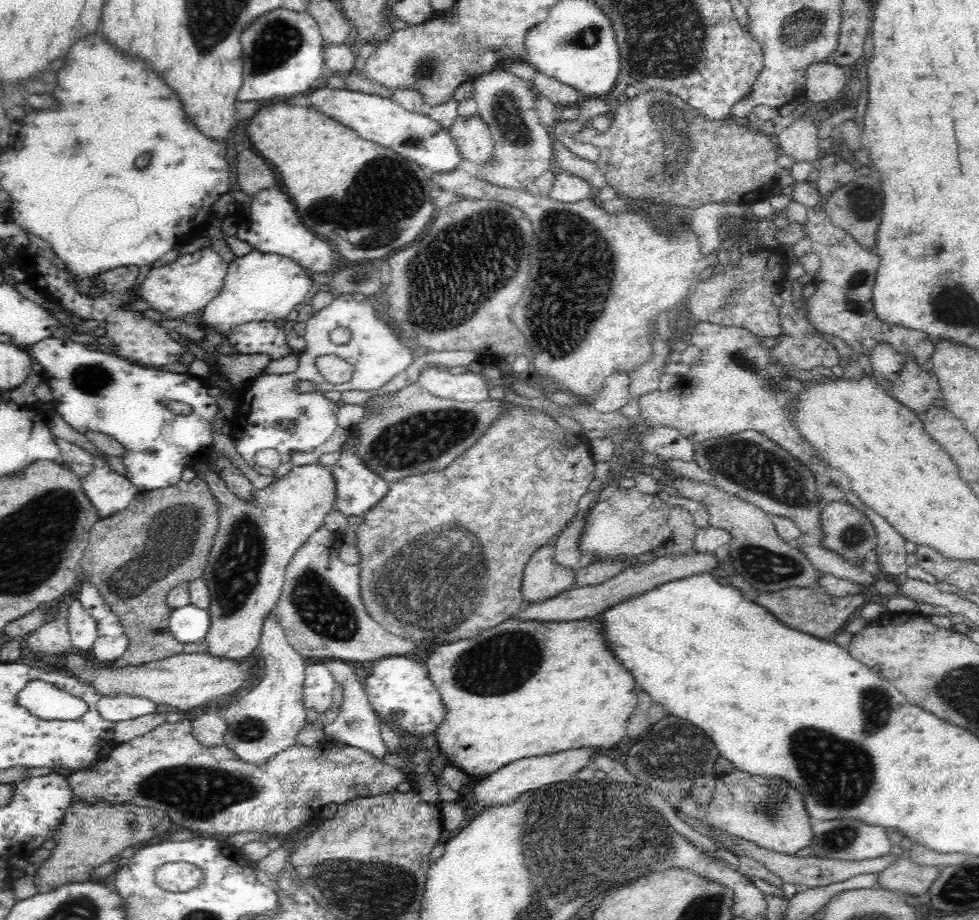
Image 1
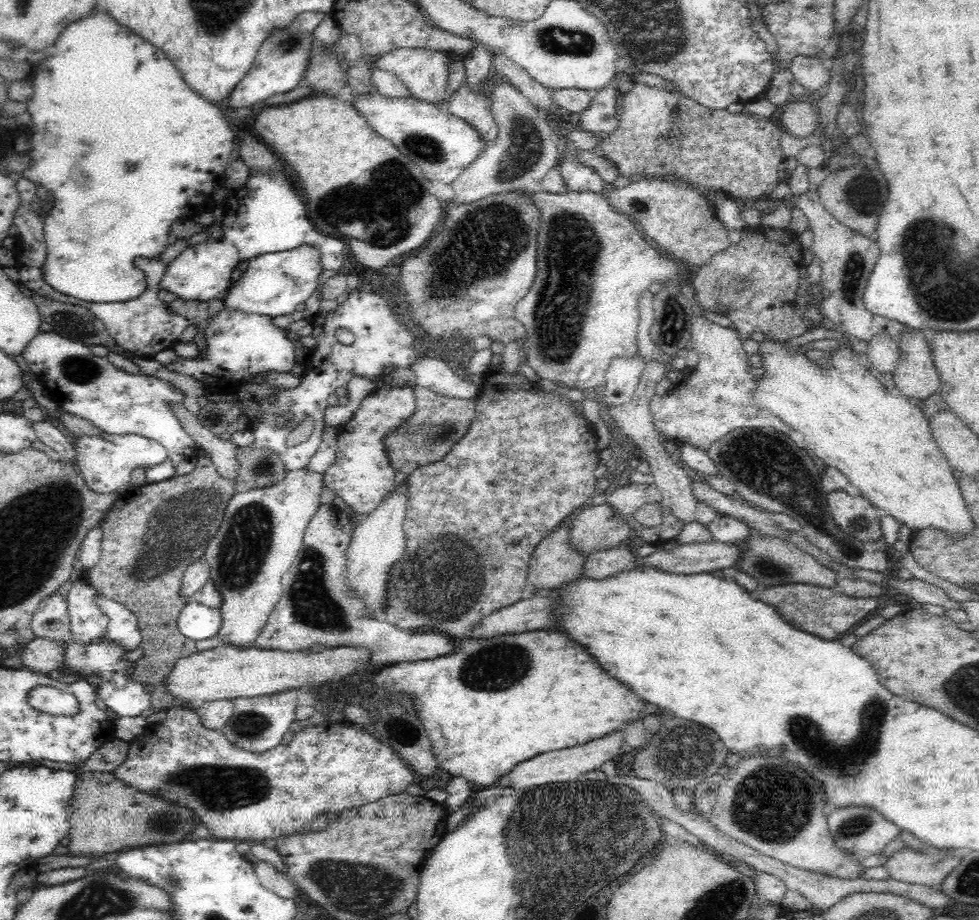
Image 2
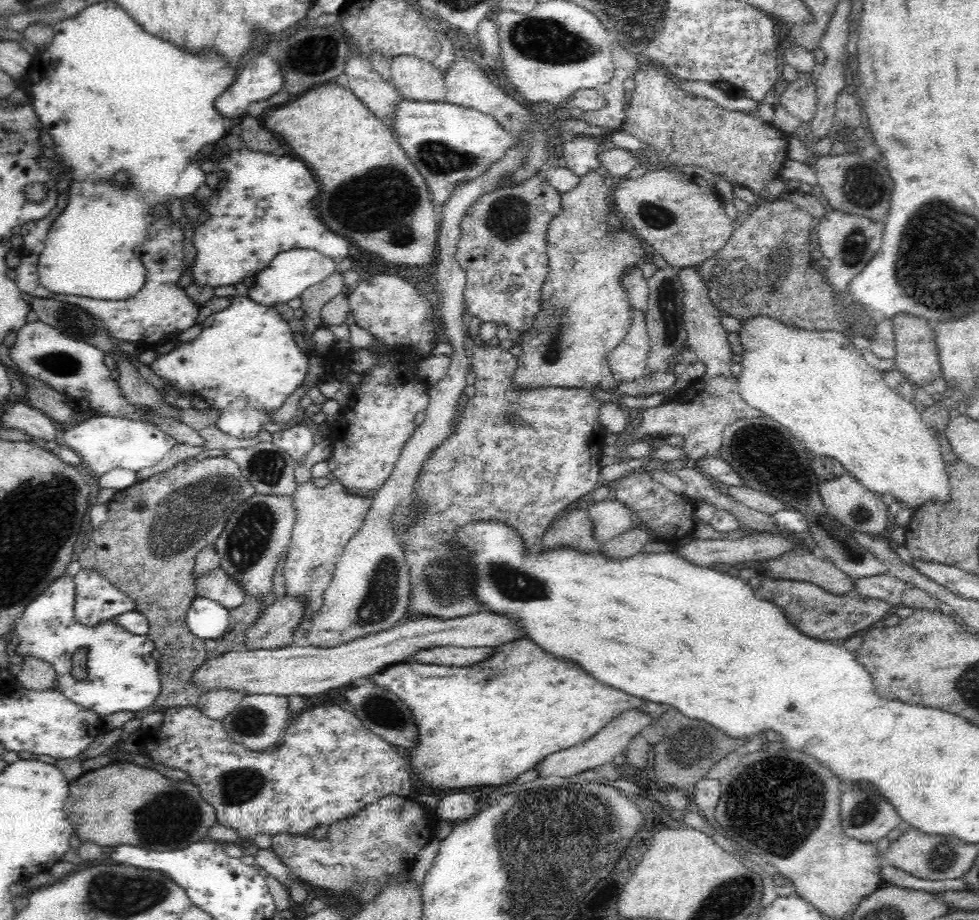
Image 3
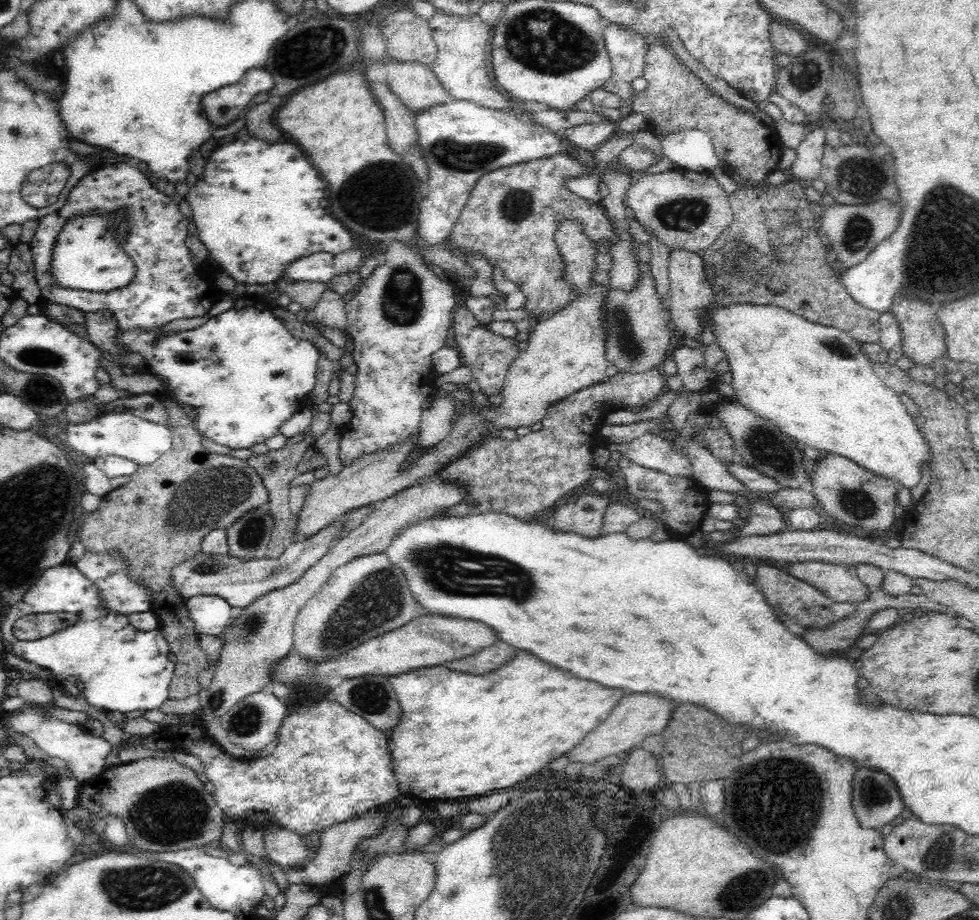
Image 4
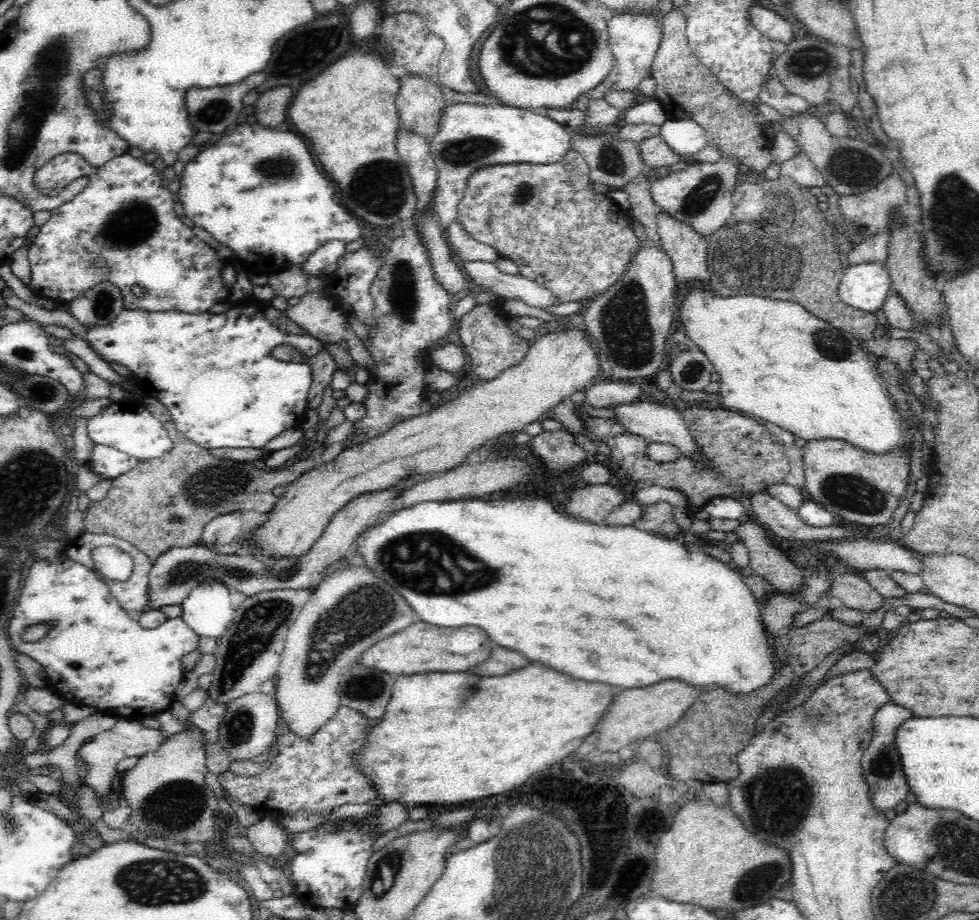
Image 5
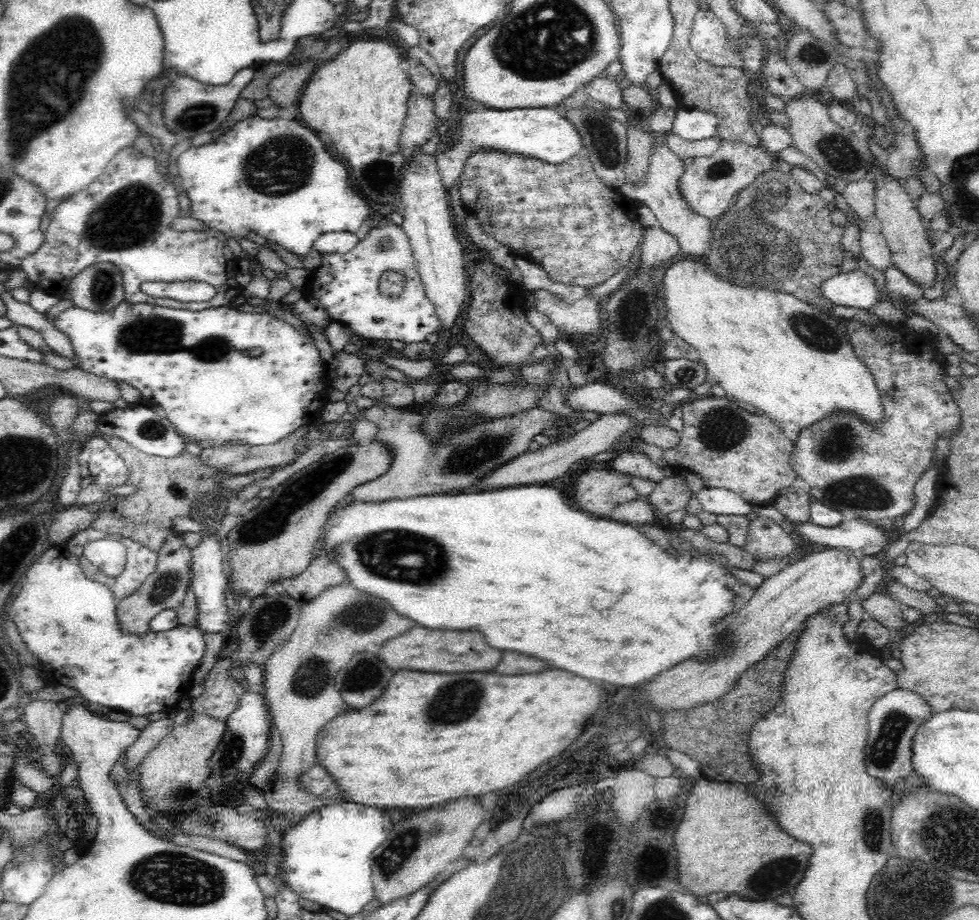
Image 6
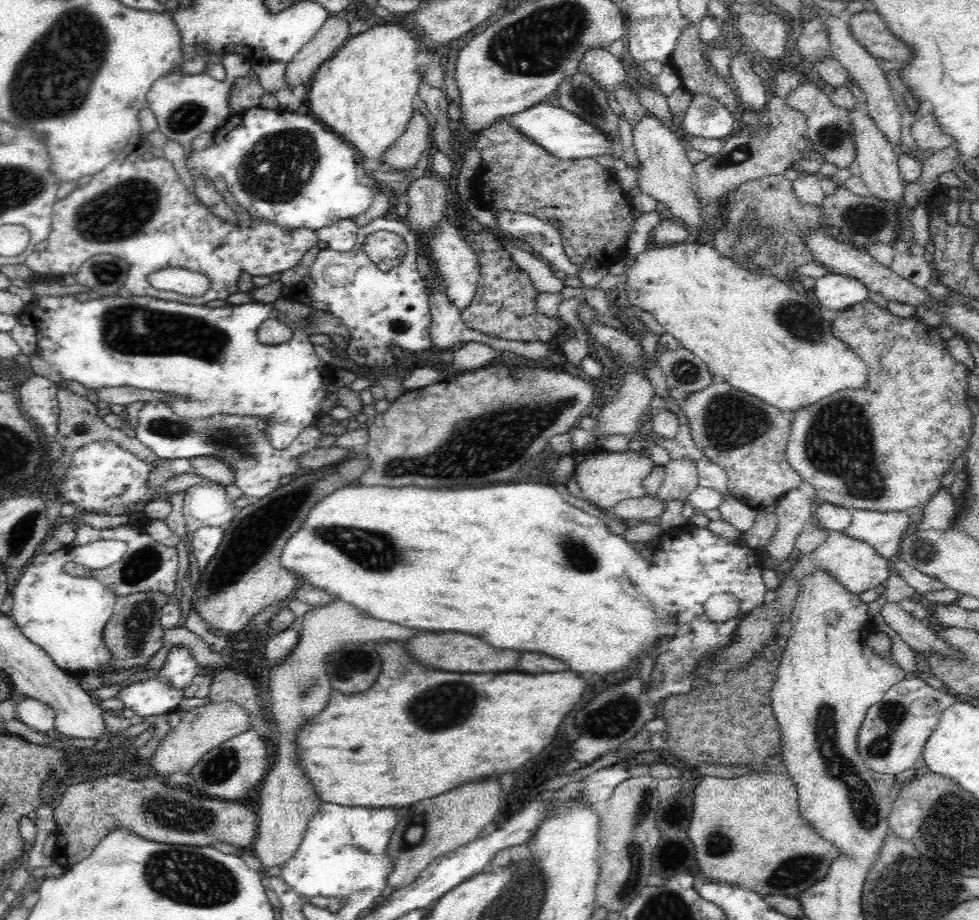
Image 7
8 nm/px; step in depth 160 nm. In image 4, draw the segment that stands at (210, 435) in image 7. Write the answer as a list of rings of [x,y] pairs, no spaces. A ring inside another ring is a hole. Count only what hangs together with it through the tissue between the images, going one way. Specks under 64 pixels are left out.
[[[130,413],[100,414],[96,419],[67,426],[66,443],[74,452],[86,455],[90,462],[100,457],[118,457],[136,463],[138,466],[151,465],[171,449],[171,430],[164,425],[148,422]]]

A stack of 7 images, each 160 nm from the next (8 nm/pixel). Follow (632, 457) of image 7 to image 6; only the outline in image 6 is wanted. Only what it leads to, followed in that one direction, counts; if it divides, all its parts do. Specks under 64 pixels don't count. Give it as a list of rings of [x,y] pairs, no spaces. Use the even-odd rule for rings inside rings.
[[[610,468],[584,472],[576,482],[578,506],[575,507],[590,517],[608,519],[616,506],[641,497],[628,483],[630,480],[629,476]]]

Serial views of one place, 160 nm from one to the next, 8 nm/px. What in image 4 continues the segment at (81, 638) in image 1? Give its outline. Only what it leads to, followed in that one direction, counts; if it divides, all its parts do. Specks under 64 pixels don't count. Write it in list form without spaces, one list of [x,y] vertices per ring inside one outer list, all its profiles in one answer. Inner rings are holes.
[[[85,552],[83,558],[74,564],[76,568],[92,583],[96,585],[100,607],[110,609],[114,612],[130,615],[150,611],[150,595],[148,587],[140,585],[138,581],[126,575],[126,565],[118,553],[88,553]],[[74,612],[27,614],[12,625],[12,631],[18,640],[38,640],[67,626],[72,626],[79,621],[79,618],[80,615]]]

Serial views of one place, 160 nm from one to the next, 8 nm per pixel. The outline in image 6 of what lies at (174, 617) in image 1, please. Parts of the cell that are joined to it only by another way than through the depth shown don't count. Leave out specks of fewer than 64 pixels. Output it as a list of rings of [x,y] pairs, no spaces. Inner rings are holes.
[[[203,534],[202,543],[192,549],[193,580],[191,590],[194,592],[195,602],[198,609],[196,626],[204,633],[222,634],[229,630],[230,623],[234,618],[234,607],[227,600],[228,575],[225,566],[222,565],[224,555],[222,543],[216,535]]]

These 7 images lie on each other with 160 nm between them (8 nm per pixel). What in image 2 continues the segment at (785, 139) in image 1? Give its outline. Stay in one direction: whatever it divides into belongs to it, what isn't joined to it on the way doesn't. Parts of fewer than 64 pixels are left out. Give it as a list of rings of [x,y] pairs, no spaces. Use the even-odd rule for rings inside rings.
[[[803,100],[784,103],[777,122],[783,132],[800,139],[812,136],[819,126],[815,105]]]

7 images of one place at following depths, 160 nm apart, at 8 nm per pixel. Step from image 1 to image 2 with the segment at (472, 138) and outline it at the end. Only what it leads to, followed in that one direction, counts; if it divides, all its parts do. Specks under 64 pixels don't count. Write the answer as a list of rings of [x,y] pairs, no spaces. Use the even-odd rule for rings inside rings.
[[[464,83],[448,101],[447,111],[466,122],[480,135],[484,146],[489,146],[498,134],[498,127],[492,119],[490,99],[480,93],[476,95]]]

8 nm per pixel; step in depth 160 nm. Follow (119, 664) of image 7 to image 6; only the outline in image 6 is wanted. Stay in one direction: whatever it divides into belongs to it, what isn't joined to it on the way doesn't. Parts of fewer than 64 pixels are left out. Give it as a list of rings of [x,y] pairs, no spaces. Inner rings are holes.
[[[170,535],[157,552],[154,572],[146,578],[134,594],[117,601],[117,615],[122,632],[143,637],[149,631],[151,618],[160,611],[177,609],[184,601],[193,580],[192,548],[189,548],[179,535]]]

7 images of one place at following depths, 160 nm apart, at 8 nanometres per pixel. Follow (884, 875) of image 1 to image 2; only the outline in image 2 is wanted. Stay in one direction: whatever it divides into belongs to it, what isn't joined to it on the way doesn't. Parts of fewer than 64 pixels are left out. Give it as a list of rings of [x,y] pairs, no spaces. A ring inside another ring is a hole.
[[[913,849],[896,851],[885,862],[888,878],[927,887],[938,887],[945,876],[960,864],[960,858],[944,851],[927,849],[918,853]]]

